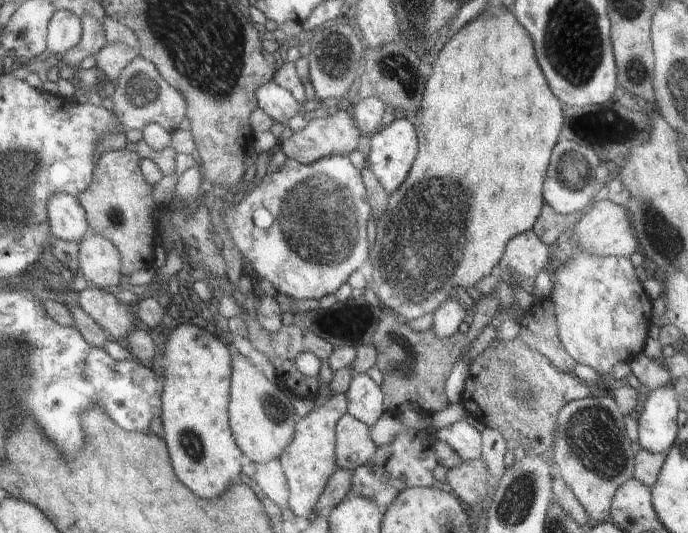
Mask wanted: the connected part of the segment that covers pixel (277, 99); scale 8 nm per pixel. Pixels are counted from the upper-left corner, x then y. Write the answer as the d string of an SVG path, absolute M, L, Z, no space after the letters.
M275 82L263 85L257 92L259 108L275 123L287 125L301 110L293 95Z

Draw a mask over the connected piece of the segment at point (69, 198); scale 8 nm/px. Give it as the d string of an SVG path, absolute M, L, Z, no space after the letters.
M62 192L54 197L49 214L55 240L82 242L92 232L86 208L74 194Z

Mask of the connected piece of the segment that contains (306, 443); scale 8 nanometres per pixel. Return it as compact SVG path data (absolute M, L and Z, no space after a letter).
M334 395L322 406L315 406L304 418L299 419L296 434L280 462L289 488L288 504L296 516L310 516L312 508L325 490L325 486L337 470L336 462L336 426L342 417L348 414L348 398Z

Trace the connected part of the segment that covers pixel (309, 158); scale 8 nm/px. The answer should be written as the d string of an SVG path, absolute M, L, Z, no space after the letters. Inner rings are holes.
M348 104L340 107L336 114L332 116L322 116L322 118L312 118L300 132L287 133L279 143L279 150L288 159L296 160L304 165L314 164L320 158L332 156L332 154L350 154L356 150L359 137L362 133L355 125L355 119Z

